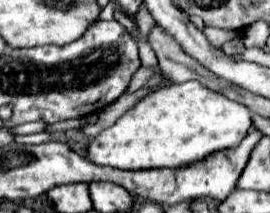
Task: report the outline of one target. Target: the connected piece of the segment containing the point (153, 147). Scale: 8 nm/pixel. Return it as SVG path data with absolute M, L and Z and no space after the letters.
M186 81L146 95L112 127L102 129L88 145L88 159L96 165L124 171L176 169L214 151L236 147L250 127L250 111L244 105L226 99L198 81Z

